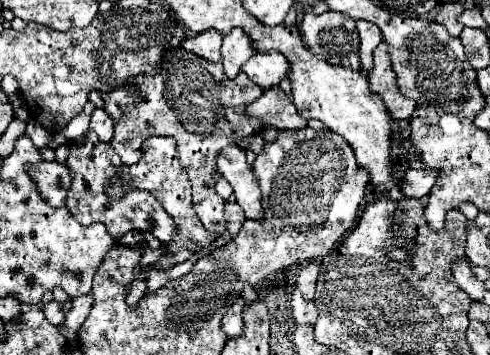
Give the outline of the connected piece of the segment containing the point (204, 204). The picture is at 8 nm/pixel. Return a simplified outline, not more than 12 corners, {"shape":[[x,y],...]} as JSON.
{"shape":[[183,47],[101,93],[125,165],[177,139],[207,231],[223,233],[221,147],[261,131],[263,89]]}

